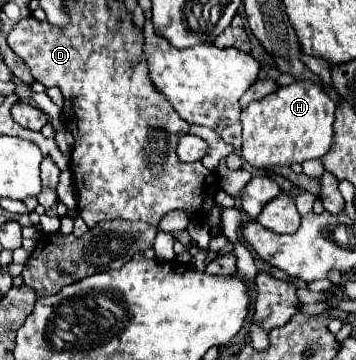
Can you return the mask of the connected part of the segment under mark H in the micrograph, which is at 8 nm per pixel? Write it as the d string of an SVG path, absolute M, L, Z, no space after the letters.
M294 81L292 85L278 87L274 93L252 101L242 111L242 157L260 169L320 159L332 143L334 111L334 101L318 83Z

